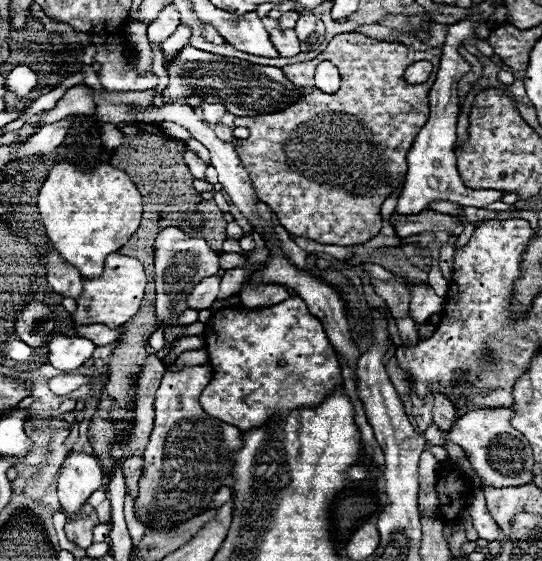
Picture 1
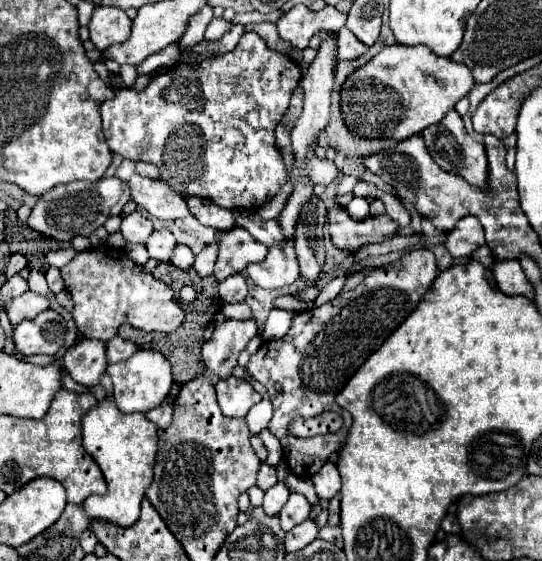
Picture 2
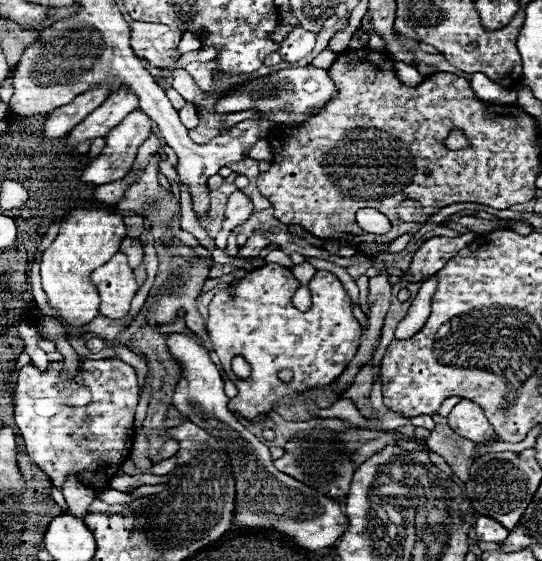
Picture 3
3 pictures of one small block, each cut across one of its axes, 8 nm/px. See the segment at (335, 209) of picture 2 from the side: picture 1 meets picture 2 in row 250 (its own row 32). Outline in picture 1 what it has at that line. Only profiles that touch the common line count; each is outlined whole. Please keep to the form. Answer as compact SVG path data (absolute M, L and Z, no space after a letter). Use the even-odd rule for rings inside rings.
M346 32L346 34L338 34L330 40L328 48L314 60L310 62L298 62L298 64L290 64L290 66L284 66L282 72L288 76L288 80L292 80L294 84L302 86L304 88L304 94L300 96L298 102L294 102L292 106L284 108L282 112L274 112L274 114L262 114L262 116L242 116L242 118L236 118L234 120L234 126L244 126L250 130L250 136L244 138L244 140L238 140L238 156L244 164L244 168L248 170L250 174L250 182L252 182L252 188L258 196L260 202L268 204L272 208L272 212L276 214L276 218L280 220L280 224L294 236L304 236L304 238L310 238L314 242L320 242L320 244L336 244L336 246L354 246L354 244L364 244L368 240L372 240L380 228L382 228L382 216L380 216L380 206L382 202L388 198L388 194L392 194L396 188L402 188L404 186L404 176L406 176L406 154L416 138L416 134L420 132L420 128L426 124L428 120L428 92L434 84L434 76L436 76L436 70L438 70L438 62L440 62L440 56L442 56L442 50L440 48L430 48L426 52L420 52L420 50L412 50L408 46L402 46L402 44L394 44L394 42L380 42L380 40L374 40L374 38L368 38L364 34L358 34L358 32ZM324 60L330 60L338 72L340 72L340 78L342 78L342 88L334 94L324 94L322 90L318 90L314 86L314 70L320 62ZM418 60L430 60L434 64L434 72L432 76L428 78L428 82L424 84L408 84L404 82L404 70L418 62Z

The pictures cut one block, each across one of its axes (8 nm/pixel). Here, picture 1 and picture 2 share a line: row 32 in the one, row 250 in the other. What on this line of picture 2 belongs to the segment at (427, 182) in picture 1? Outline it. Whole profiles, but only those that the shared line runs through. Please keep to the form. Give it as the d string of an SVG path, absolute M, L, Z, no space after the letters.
M466 216L462 220L456 222L456 226L448 232L446 236L446 250L456 256L456 258L462 258L462 256L470 256L476 248L484 246L484 228L480 224L478 218L472 218L472 216Z

